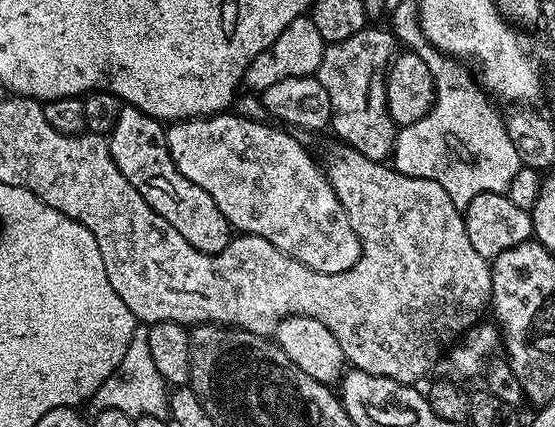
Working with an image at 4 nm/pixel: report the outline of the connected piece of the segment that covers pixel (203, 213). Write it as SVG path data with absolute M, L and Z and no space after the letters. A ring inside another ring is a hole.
M129 105L123 106L121 113L116 117L115 127L108 134L110 152L124 177L152 205L160 217L164 217L192 245L192 249L200 249L200 253L215 255L229 245L232 238L230 223L220 213L216 201L196 185L196 181L188 181L170 156L168 141L166 140L166 127L148 113Z

